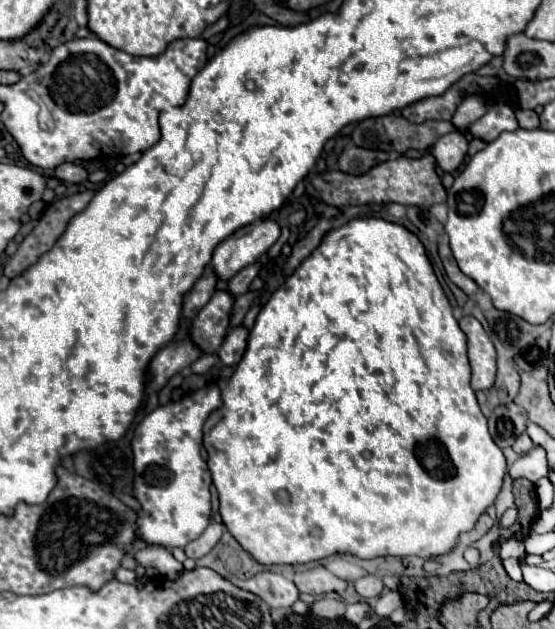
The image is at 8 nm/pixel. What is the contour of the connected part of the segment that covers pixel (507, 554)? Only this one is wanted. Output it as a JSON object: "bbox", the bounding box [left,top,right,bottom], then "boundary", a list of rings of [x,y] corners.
{"bbox":[500,532,524,558],"boundary":[[[520,532],[514,534],[510,540],[502,542],[502,548],[500,548],[502,558],[520,558],[522,554],[524,554],[524,536]]]}

